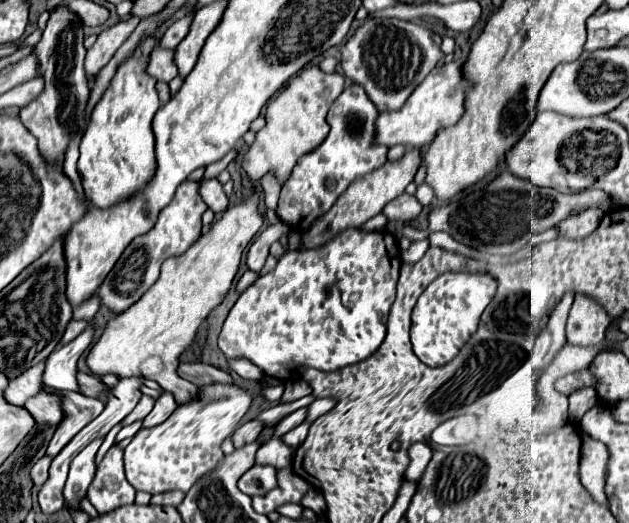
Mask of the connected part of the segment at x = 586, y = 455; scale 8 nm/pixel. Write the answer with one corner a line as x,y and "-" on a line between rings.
585,439
581,447
581,469
579,469
579,479
581,485
589,491
589,495
597,501
603,503
605,507
609,505
603,487
605,487
605,461
609,459
609,451
605,445
601,445
595,439

